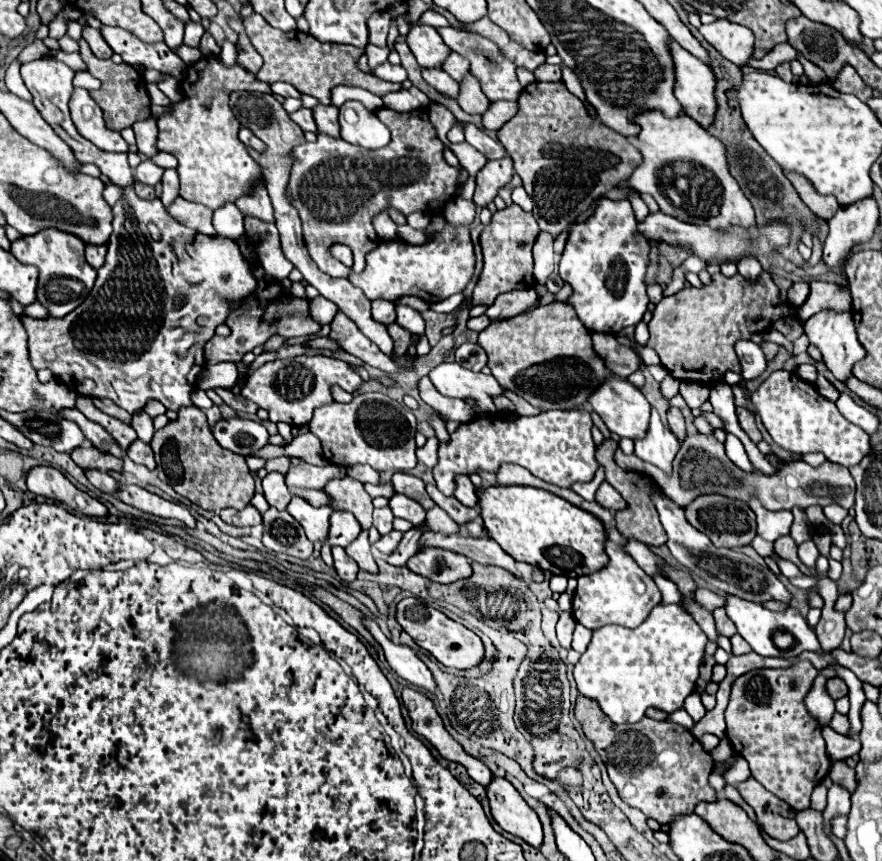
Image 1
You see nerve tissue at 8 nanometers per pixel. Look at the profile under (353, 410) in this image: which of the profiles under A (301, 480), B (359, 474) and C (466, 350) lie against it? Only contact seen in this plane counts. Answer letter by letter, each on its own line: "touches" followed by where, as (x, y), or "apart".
A: touches (336, 464)
B: touches (364, 463)
C: apart

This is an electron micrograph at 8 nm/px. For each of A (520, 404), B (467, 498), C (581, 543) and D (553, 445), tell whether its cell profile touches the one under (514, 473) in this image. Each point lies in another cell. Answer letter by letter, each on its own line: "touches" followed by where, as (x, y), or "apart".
A: apart
B: apart
C: touches (534, 487)
D: touches (533, 474)

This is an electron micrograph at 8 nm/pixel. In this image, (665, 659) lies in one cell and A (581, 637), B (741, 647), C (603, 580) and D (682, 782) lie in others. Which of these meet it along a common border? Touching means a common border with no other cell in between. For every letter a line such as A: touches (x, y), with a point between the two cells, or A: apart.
A: touches (589, 642)
B: apart
C: touches (628, 626)
D: touches (624, 723)

